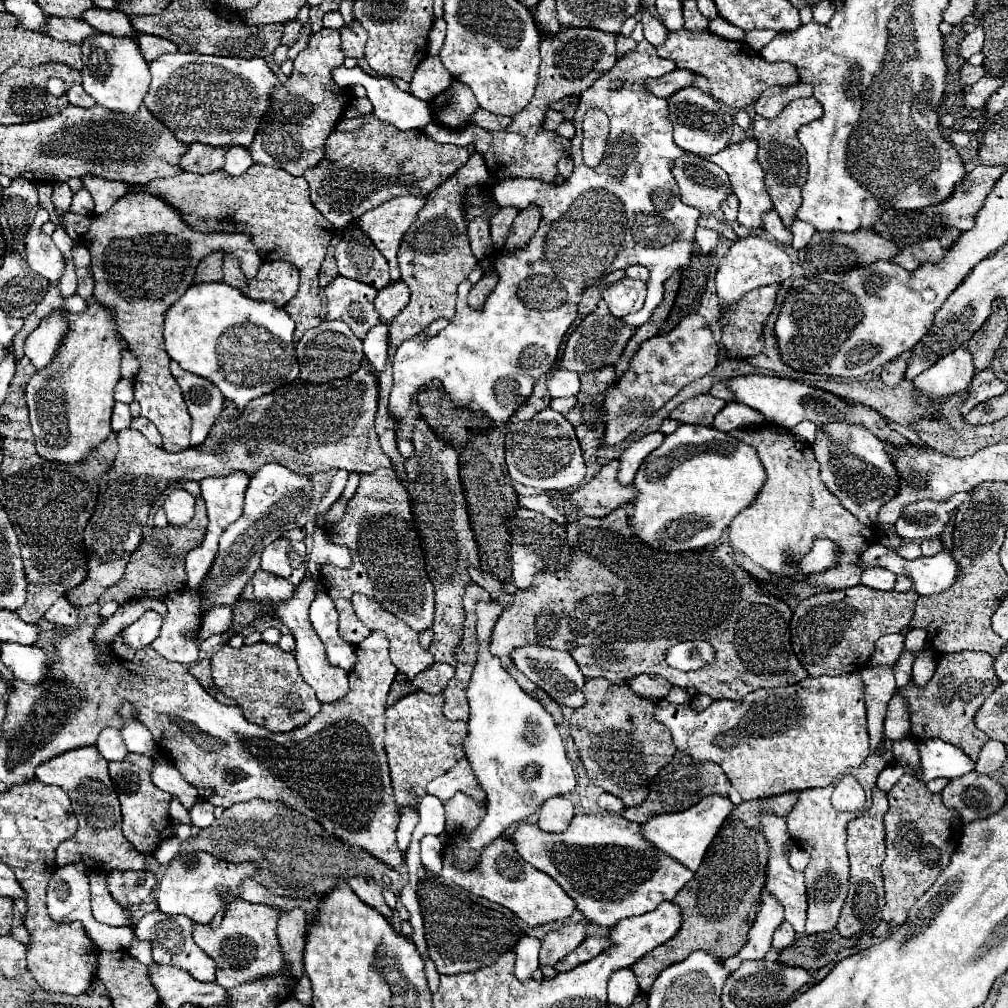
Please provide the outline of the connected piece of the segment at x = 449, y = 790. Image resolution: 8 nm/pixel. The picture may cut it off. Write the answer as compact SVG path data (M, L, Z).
M460 759L448 773L430 781L428 787L426 787L426 793L438 797L442 803L446 803L456 791L470 795L476 803L482 805L482 799L484 799L482 789L472 779L472 771L470 771L470 765L466 763L466 759Z

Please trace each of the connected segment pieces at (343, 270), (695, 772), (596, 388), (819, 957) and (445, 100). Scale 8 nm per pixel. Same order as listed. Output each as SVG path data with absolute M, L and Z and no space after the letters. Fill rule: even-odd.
M356 221L344 229L334 259L342 277L368 283L376 289L382 289L390 283L386 259L374 247L374 243L362 235L362 229L356 225Z
M678 751L674 755L674 759L662 767L662 771L658 771L658 775L652 779L650 783L650 793L646 797L646 801L638 807L630 807L626 809L622 815L628 821L634 823L646 823L650 817L660 815L660 813L676 813L676 811L684 811L692 805L696 805L702 797L706 795L726 795L728 793L728 777L722 771L722 767L718 767L716 763L706 763L706 761L694 761L690 755Z
M604 367L602 371L584 373L580 379L582 379L582 387L576 395L578 401L564 417L574 425L582 455L588 461L594 455L594 451L600 447L600 439L604 435L602 401L604 401L606 387L614 383L616 373L614 367Z
M836 929L816 933L816 935L800 935L794 943L780 951L778 961L790 967L802 967L806 971L818 971L836 959L836 955L848 947L852 947L854 939L844 939Z
M454 81L444 93L440 93L432 103L432 117L440 127L450 131L460 131L472 121L472 113L478 109L474 93L460 81Z

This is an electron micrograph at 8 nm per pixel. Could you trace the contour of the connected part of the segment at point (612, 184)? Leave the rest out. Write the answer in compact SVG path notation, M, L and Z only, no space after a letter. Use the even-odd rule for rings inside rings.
M640 41L636 49L628 51L616 61L616 65L606 71L588 91L580 95L580 105L574 115L576 135L570 139L570 157L574 164L572 175L562 185L542 185L542 179L500 179L494 181L494 199L496 203L508 203L516 209L524 209L530 203L542 207L540 229L534 239L516 251L498 251L492 253L494 269L498 269L500 281L496 289L488 295L482 309L470 309L467 303L472 283L466 279L457 288L456 315L438 335L424 339L416 335L406 339L396 355L392 357L394 369L394 387L390 395L390 415L400 421L410 407L410 399L416 397L432 379L438 379L444 391L450 395L452 403L458 407L468 407L470 411L484 411L496 425L506 423L510 415L528 399L538 377L550 373L556 363L556 355L566 335L568 327L576 317L576 305L580 293L586 287L594 285L596 279L606 277L614 269L628 265L644 265L650 273L647 281L647 295L640 311L622 318L623 322L635 328L649 321L653 311L662 301L664 281L678 269L690 263L694 247L694 231L698 227L700 211L688 207L680 201L678 185L672 177L672 163L684 151L672 139L672 123L668 119L668 101L650 93L646 87L648 79L658 79L676 69L676 63L662 59L656 53L656 47L648 41ZM612 79L622 79L624 85L618 91L608 89ZM600 107L610 119L610 139L608 151L598 167L586 167L582 161L582 119L586 109Z

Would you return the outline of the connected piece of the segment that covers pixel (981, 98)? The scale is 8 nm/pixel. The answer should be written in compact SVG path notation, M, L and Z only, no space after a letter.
M984 75L976 85L972 85L972 89L968 93L964 93L964 103L972 109L984 109L988 97L996 91L996 87L1000 87L1002 79L1000 77L992 77L992 75Z

